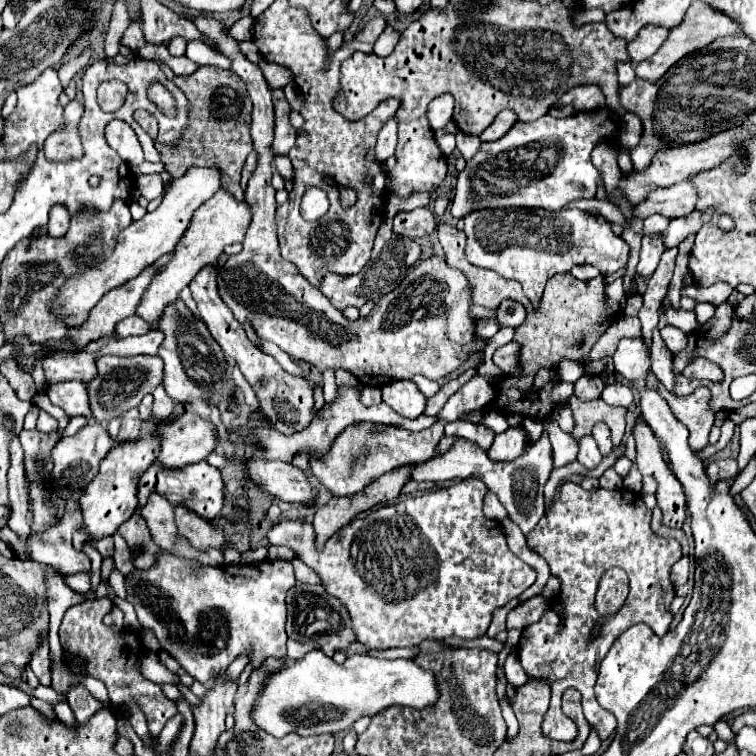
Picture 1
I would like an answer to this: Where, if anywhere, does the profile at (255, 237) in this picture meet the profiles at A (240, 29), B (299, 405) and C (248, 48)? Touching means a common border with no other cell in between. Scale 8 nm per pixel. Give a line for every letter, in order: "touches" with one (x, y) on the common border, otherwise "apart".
A: touches (233, 36)
B: touches (224, 303)
C: touches (246, 55)

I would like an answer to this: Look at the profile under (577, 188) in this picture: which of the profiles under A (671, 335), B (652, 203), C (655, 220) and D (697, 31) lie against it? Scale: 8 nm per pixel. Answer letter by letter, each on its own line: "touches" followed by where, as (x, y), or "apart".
A: apart
B: apart
C: apart
D: apart

